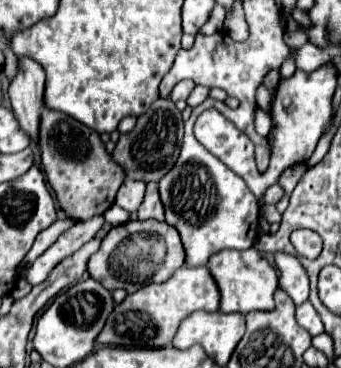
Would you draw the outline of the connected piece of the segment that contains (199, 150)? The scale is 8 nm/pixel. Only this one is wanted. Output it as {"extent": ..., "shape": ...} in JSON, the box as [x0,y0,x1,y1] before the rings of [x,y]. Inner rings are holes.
{"extent":[159,112,259,266],"shape":[[[193,112],[185,122],[181,154],[169,174],[159,182],[159,196],[165,206],[165,222],[177,228],[187,266],[203,266],[211,254],[233,248],[247,250],[257,240],[259,204],[241,176],[217,160],[195,136],[193,124],[201,112]]]}

